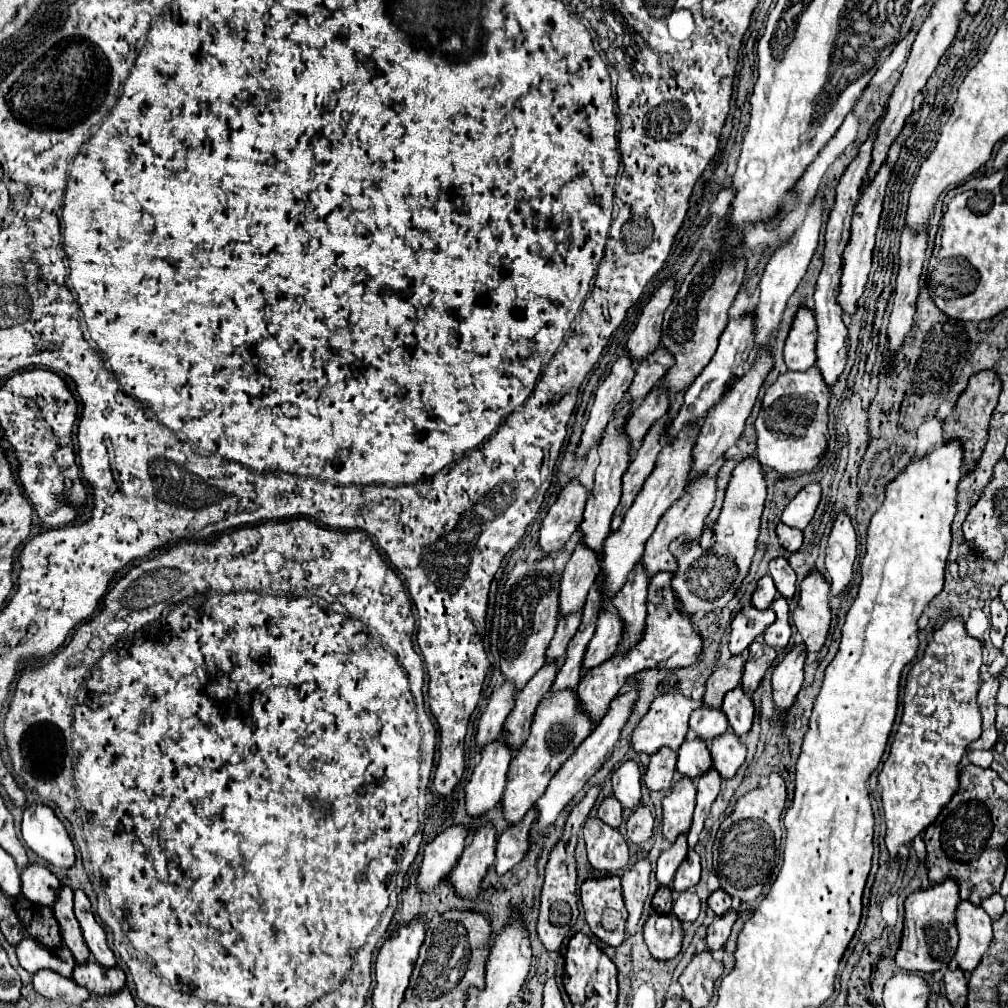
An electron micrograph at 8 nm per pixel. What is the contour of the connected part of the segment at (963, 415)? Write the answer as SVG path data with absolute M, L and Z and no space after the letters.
M980 371L976 373L966 391L958 397L958 403L954 407L954 411L944 419L944 441L954 441L958 439L962 449L964 449L964 471L974 471L976 463L984 451L986 439L988 439L988 423L992 417L992 411L998 403L998 395L1000 395L1000 379L994 371Z

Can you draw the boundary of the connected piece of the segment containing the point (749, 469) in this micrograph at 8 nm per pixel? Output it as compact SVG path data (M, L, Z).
M748 457L736 465L732 479L726 489L724 507L720 517L714 523L716 545L712 549L700 549L694 543L694 557L674 555L678 561L678 571L672 579L672 591L680 597L680 609L690 617L696 613L710 613L722 609L738 591L740 583L748 575L750 561L756 551L756 539L760 529L760 515L766 501L766 481L760 471L760 463L756 457Z

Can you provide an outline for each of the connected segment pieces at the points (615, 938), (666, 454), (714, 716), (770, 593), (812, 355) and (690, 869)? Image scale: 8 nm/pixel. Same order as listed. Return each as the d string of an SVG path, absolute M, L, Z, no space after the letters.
M620 877L588 879L582 883L580 891L590 931L606 945L618 947L626 937L626 907Z
M692 423L688 425L688 429L680 431L670 443L666 443L658 455L656 467L654 471L648 475L642 491L638 493L638 497L634 499L632 507L626 511L622 527L612 533L606 543L604 543L604 563L602 569L606 573L606 581L602 585L604 595L608 599L612 599L620 587L626 583L626 577L630 573L630 569L634 569L634 565L640 561L642 553L644 553L644 543L648 541L650 533L656 529L658 519L664 515L664 511L684 493L686 481L690 477L690 465L692 465L692 449L696 445L696 437L698 437L700 425Z
M702 705L702 709L692 711L690 729L694 729L698 737L702 737L706 743L710 743L714 737L726 733L728 719L722 709L712 709L708 705Z
M770 575L768 577L762 577L758 581L758 587L756 587L754 595L752 595L752 605L756 609L768 609L774 599L776 599L776 587L774 587L772 577Z
M806 307L796 313L784 345L784 361L790 371L806 371L816 363L816 321Z
M688 849L688 857L682 861L680 869L676 871L672 889L676 893L680 893L680 891L694 887L698 881L700 881L700 857L694 849Z

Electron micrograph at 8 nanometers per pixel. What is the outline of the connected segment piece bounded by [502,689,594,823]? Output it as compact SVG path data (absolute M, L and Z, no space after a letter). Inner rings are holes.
M574 689L560 691L560 693L552 693L552 691L546 693L546 697L540 701L540 705L534 713L534 721L532 721L528 739L516 751L516 757L510 761L506 789L504 789L504 797L502 797L504 817L510 823L520 821L528 813L528 809L534 807L534 803L546 791L548 781L572 757L572 753L592 733L592 729L594 729L594 721L584 713L584 709L580 709Z

